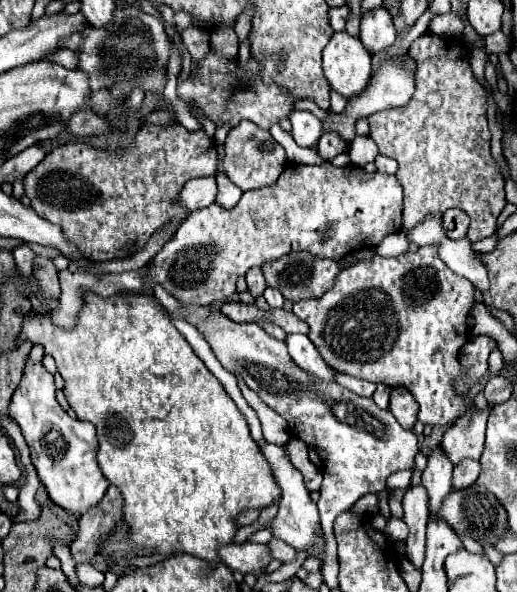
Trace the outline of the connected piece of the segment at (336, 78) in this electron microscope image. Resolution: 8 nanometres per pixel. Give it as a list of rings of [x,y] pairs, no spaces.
[[[339,31],[333,33],[323,49],[323,71],[329,85],[349,99],[351,95],[361,93],[369,83],[371,55],[357,37]]]

